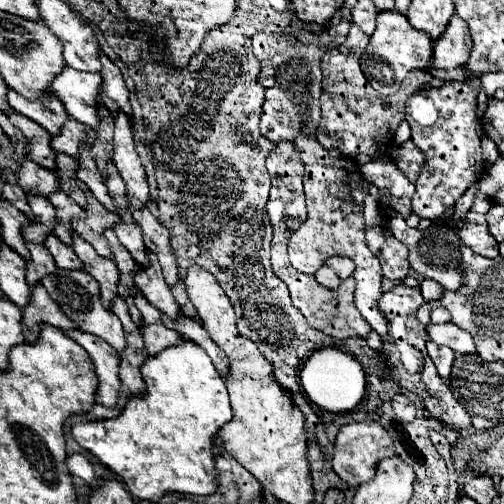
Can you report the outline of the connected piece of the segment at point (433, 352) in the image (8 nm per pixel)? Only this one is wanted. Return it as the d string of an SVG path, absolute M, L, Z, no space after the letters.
M428 341L426 343L426 349L428 349L428 355L432 357L438 373L448 379L450 377L450 367L452 367L452 361L454 361L454 351L450 347L444 347L444 345L436 345L434 341Z

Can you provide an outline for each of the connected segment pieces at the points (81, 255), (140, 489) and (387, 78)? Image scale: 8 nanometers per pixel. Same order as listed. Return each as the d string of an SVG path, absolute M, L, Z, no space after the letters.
M72 235L72 251L78 255L78 259L84 263L84 271L88 271L100 285L100 299L104 307L110 307L112 297L118 295L116 283L118 283L118 267L112 259L100 257L90 243L86 243L80 235Z
M182 339L178 345L166 347L164 351L146 357L140 365L140 373L146 385L142 395L134 395L126 401L124 409L114 419L86 421L72 425L72 437L94 453L108 469L112 469L138 499L158 501L164 493L184 495L210 495L216 491L216 467L212 453L212 437L216 431L232 419L228 391L224 379L216 371L212 359L194 341Z
M380 11L378 13L378 27L370 37L366 51L360 57L360 65L368 83L380 95L394 95L402 83L402 79L412 69L428 69L432 65L432 39L422 31L412 29L408 19L398 11Z

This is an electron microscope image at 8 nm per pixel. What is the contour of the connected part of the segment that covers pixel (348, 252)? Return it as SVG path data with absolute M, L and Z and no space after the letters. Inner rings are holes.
M298 135L294 145L300 151L304 167L306 167L304 193L306 193L308 219L288 241L290 263L302 273L316 273L318 267L332 255L350 257L356 263L354 279L358 279L354 303L358 311L362 313L362 317L370 323L370 327L382 337L384 343L388 343L390 341L388 319L378 307L378 299L382 295L382 289L380 289L382 269L380 269L378 259L370 253L364 241L364 217L362 217L364 205L362 203L364 203L366 191L360 187L358 163L348 155L340 155L340 151L324 149L320 143L316 143L314 137L308 137L308 135Z

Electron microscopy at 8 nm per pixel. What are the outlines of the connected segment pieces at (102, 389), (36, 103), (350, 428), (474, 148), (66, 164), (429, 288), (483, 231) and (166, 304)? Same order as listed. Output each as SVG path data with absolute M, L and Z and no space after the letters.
M68 329L64 331L70 339L74 339L80 347L86 349L86 353L90 355L94 369L96 369L96 377L98 377L98 391L96 391L96 401L106 405L106 407L114 407L116 399L118 399L118 391L120 391L120 377L118 377L118 351L112 349L104 339L92 335L92 333L84 333L80 329Z
M8 89L8 103L16 113L26 115L28 119L36 121L50 135L56 135L56 131L60 131L60 123L64 123L64 119L68 119L60 101L50 93L44 93L42 99L30 101L30 99L22 97L20 93L16 93L14 89Z
M350 423L344 425L338 435L336 435L336 447L334 447L334 459L332 459L332 467L334 471L350 485L350 487L358 487L366 481L372 481L376 475L376 465L384 459L384 457L392 457L394 455L394 443L392 437L388 435L388 431L376 423Z
M476 79L476 81L466 81L466 85L468 89L464 89L464 81L450 81L438 89L422 89L406 101L406 121L412 127L412 141L426 155L420 177L416 179L416 195L412 197L412 211L420 219L436 221L472 183L476 183L482 177L486 169L482 159L482 149L480 149L480 137L476 135L478 115L474 113L474 105L476 105L474 101L480 83Z
M56 153L56 175L58 175L58 185L64 193L68 193L80 207L86 205L86 195L84 191L78 187L76 181L76 159L64 153Z
M424 279L422 281L422 285L420 285L420 289L422 289L422 297L426 299L426 301L434 301L434 299L440 299L440 295L442 295L442 285L438 285L436 281L432 281L432 279Z
M480 213L468 215L468 219L460 227L460 237L462 237L462 243L468 245L478 255L484 255L484 257L498 257L500 255L496 239L488 231L486 217Z
M138 265L136 273L134 273L134 283L144 293L144 297L148 299L150 305L158 307L162 313L166 313L172 319L178 315L180 307L174 301L170 287L166 285L166 281L162 277L160 265L148 265L148 267Z

